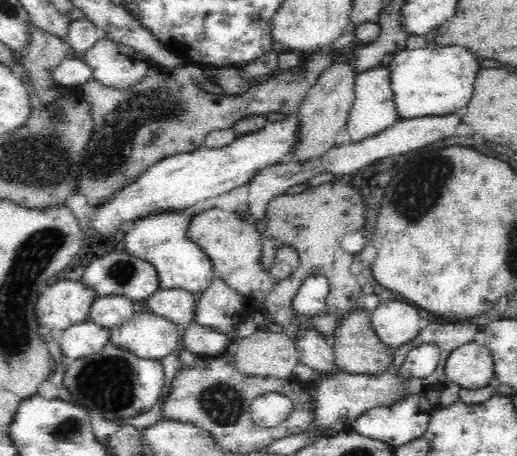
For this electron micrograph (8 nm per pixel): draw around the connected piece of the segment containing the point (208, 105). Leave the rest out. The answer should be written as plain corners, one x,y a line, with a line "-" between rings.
315,55
305,62
300,72
283,72
274,79
269,78
263,84
255,83
242,94
220,96
211,91
207,84
206,74
203,68
193,65
185,65
180,68
164,68
157,63
148,62
148,70
141,79
135,79
135,83
124,84
123,87
115,87
111,84
101,83
91,76
87,83
82,85
81,96
89,106
93,120
91,133
88,136
87,146
84,148
79,168
76,171
75,191
87,199
87,205
95,211
105,207
115,195
125,191
127,187
135,184
135,181
149,171
163,159
178,154
187,154
203,147
203,137
209,131
215,129
231,128
233,122
247,115
266,115
268,113
296,112
297,106
305,99
307,92
313,84
319,71
327,65
327,56

